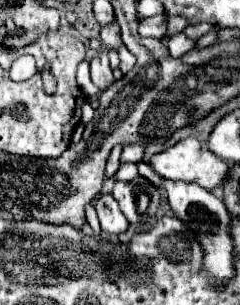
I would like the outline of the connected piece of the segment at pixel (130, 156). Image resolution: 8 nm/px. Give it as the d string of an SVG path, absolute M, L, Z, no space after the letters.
M128 144L122 150L122 164L138 162L138 160L142 160L142 154L144 154L144 148L140 144Z

